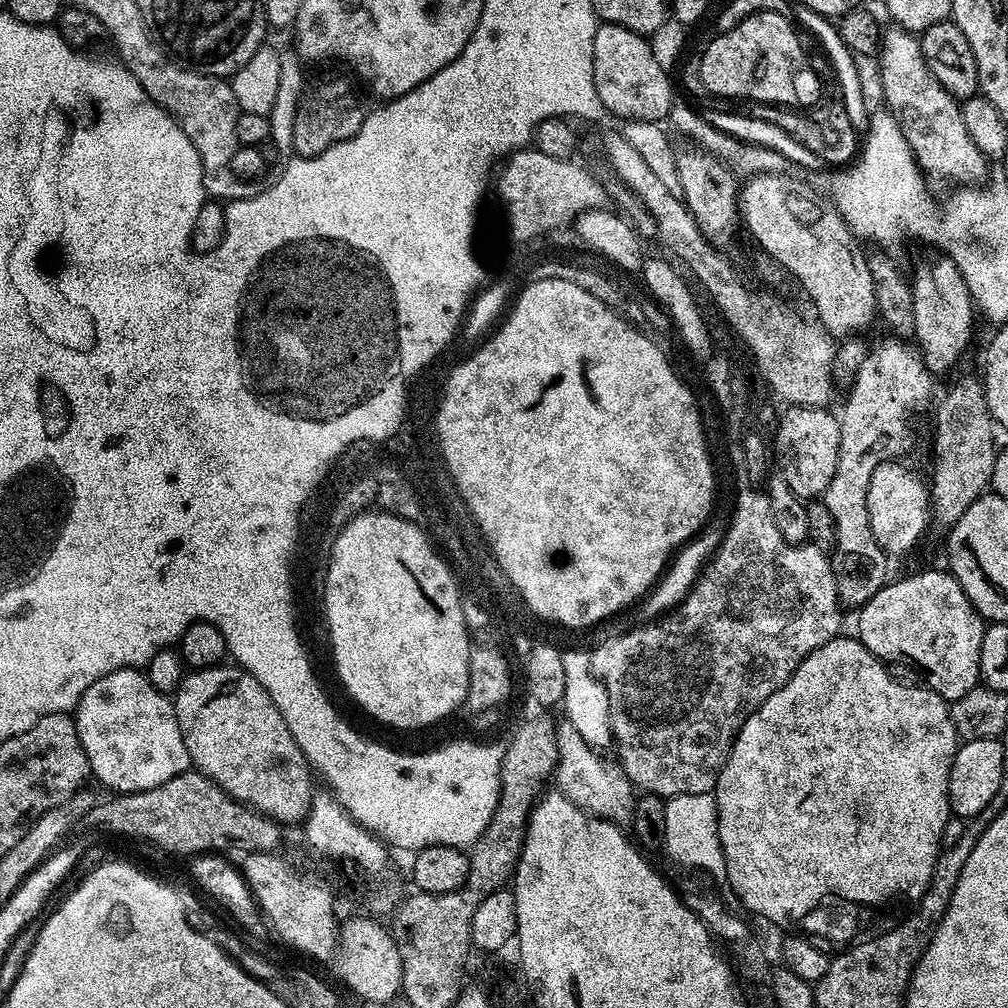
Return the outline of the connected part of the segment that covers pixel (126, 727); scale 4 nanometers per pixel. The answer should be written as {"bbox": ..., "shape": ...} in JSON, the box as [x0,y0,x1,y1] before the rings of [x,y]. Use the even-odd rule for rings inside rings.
{"bbox":[74,668,190,793],"shape":[[[123,668],[98,678],[98,682],[89,686],[76,703],[74,719],[91,775],[97,776],[106,787],[113,788],[113,793],[150,790],[151,787],[160,786],[190,768],[186,742],[178,726],[176,705],[148,681],[147,675],[141,669]]]}

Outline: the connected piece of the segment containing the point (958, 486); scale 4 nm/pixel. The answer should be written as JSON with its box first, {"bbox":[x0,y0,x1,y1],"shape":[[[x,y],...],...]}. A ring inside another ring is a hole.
{"bbox":[930,376,998,530],"shape":[[[960,376],[944,392],[940,405],[936,408],[936,425],[932,428],[932,480],[930,476],[930,495],[932,498],[932,520],[940,523],[944,530],[951,529],[953,524],[970,510],[970,506],[979,496],[989,491],[992,482],[992,471],[998,451],[998,444],[992,441],[994,421],[986,406],[986,394],[983,383],[972,376]]]}

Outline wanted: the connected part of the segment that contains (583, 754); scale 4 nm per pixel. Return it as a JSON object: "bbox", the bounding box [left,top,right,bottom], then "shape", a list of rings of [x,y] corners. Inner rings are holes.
{"bbox":[553,718,634,827],"shape":[[[567,718],[557,723],[556,746],[559,748],[553,781],[557,791],[570,798],[575,805],[592,815],[609,819],[620,827],[627,827],[633,816],[634,786],[621,767],[609,766],[594,748],[578,734]]]}

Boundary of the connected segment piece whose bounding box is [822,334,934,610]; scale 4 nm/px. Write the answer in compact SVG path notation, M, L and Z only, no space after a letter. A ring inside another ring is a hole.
M892 334L885 335L885 340L873 343L866 354L866 362L858 366L858 374L847 389L848 398L838 408L840 421L840 445L838 446L838 470L830 478L830 486L822 497L824 504L834 514L836 546L830 553L832 571L836 574L836 589L840 595L841 605L845 609L859 610L878 590L889 583L888 563L890 557L883 552L870 530L870 514L866 510L866 494L870 490L870 474L887 460L900 460L912 448L912 424L908 419L915 408L920 408L932 392L934 374L924 365L924 358L915 343L899 339Z

